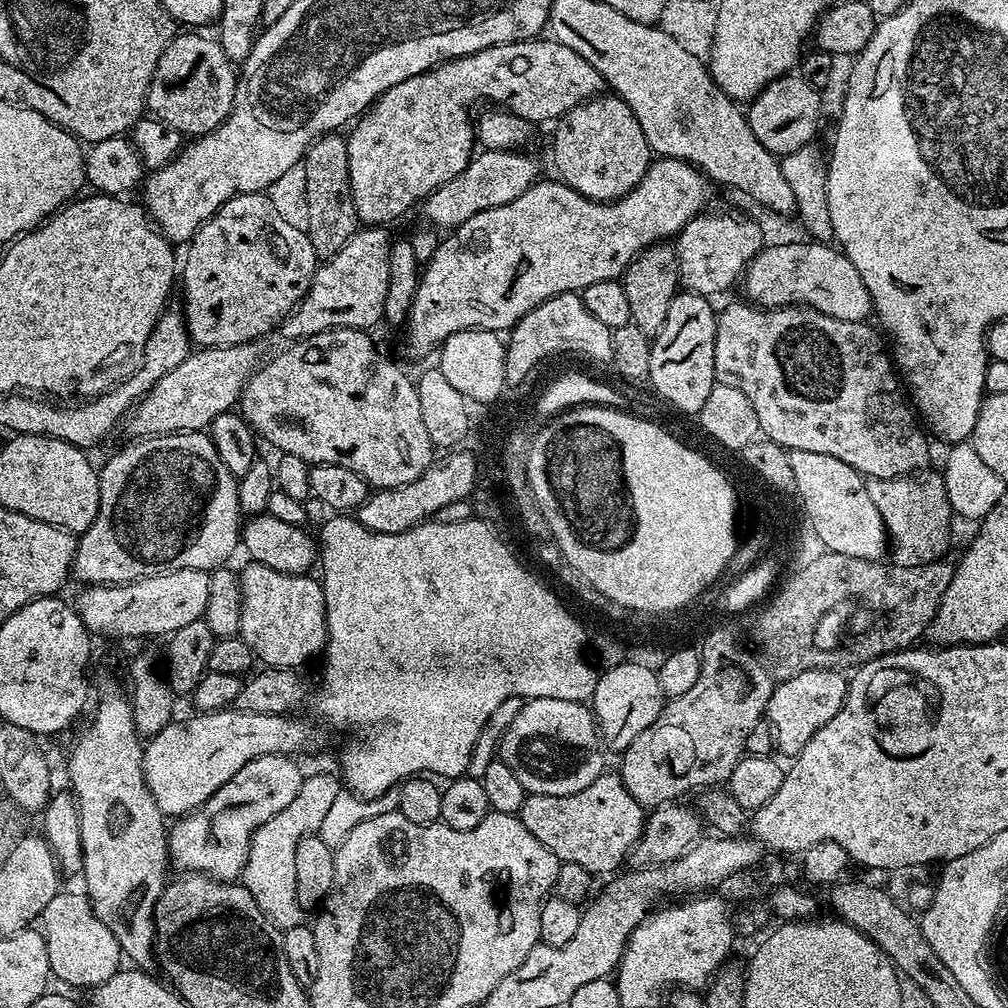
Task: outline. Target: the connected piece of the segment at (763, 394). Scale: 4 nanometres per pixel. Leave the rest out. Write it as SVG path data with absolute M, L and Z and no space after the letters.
M748 302L743 303L730 305L724 313L722 311L719 313L716 321L716 380L726 386L736 387L750 400L760 423L760 432L767 439L774 441L785 450L806 450L814 454L830 454L834 458L842 458L842 462L854 466L854 470L858 470L865 478L898 480L916 474L916 471L928 460L929 437L902 387L902 380L894 367L893 357L881 333L875 327L874 329L867 328L869 325L864 322L855 324L838 318L830 318L826 314L803 306L785 306L775 310L765 310L763 307L753 306Z

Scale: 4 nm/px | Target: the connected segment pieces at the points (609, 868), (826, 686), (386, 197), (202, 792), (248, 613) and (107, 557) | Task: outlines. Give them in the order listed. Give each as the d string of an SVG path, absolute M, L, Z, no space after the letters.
M616 774L594 778L586 790L574 794L525 795L518 815L522 826L526 826L546 850L553 852L563 863L577 864L593 874L615 873L621 867L619 864L629 859L646 819L645 809L628 793Z
M811 668L789 680L779 681L773 687L772 696L766 709L766 724L772 727L776 748L785 752L788 758L799 756L800 751L818 731L843 706L848 693L845 673L830 668Z
M533 38L531 40L516 40L512 44L499 44L498 46L490 46L486 50L478 50L474 54L470 54L469 56L458 56L454 60L445 60L443 64L437 64L435 68L431 68L429 72L423 72L422 74L418 74L414 78L406 78L406 82L398 82L398 86L390 86L390 90L386 90L380 97L376 100L373 100L371 104L368 105L368 111L363 113L351 125L352 133L347 133L346 143L348 145L348 182L346 185L347 191L352 191L352 201L350 201L351 207L354 209L354 215L359 221L361 225L364 226L383 226L382 224L388 224L391 220L396 220L399 218L403 212L408 212L412 207L419 205L421 202L425 201L429 195L436 188L441 187L444 183L448 182L450 179L454 178L455 175L462 174L464 170L466 170L469 163L472 162L474 157L474 149L472 150L472 143L475 145L478 140L478 132L474 127L474 116L472 120L472 116L468 113L468 107L471 106L475 100L480 100L483 96L489 96L492 100L508 100L508 104L506 104L507 111L511 112L513 116L520 116L524 120L530 120L533 122L539 122L539 120L552 120L551 122L559 121L560 117L564 116L571 110L574 106L578 106L579 104L585 103L603 93L605 91L606 85L604 83L604 79L602 78L602 74L598 74L598 70L594 70L594 66L590 66L590 62L586 62L586 58L582 58L582 54L578 54L574 50L570 50L570 46L562 46L562 42L558 42L554 38L547 38L548 40L544 40L545 38Z
M228 706L219 711L201 711L189 718L185 724L173 722L167 724L144 744L144 781L150 794L156 799L158 810L165 817L179 818L203 808L205 802L246 762L256 756L265 756L279 752L281 756L292 756L296 752L316 752L324 744L324 732L315 728L308 720L295 720L292 714L276 715L274 713L242 712L236 706Z
M249 563L249 568L239 573L240 630L239 637L252 651L261 665L269 668L299 669L311 656L319 657L328 642L328 619L324 605L324 586L312 574L284 575L270 566Z
M207 431L177 432L167 436L155 434L147 438L133 439L133 444L125 446L121 452L116 452L103 465L99 465L100 474L100 509L94 522L79 537L76 545L76 557L72 560L71 575L81 580L81 585L93 584L129 584L143 576L162 576L166 572L177 572L187 568L200 568L203 572L211 573L213 570L227 565L232 551L241 543L242 513L238 502L238 480L218 458L218 450L214 446L211 435Z

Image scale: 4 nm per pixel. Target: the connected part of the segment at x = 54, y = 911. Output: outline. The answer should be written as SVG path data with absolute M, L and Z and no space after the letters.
M61 890L46 902L42 917L42 931L52 967L51 975L64 984L91 990L106 982L115 972L121 971L122 953L118 938L94 914L87 895Z

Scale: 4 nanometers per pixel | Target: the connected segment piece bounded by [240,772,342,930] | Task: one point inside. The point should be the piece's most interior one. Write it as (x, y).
(269, 873)

